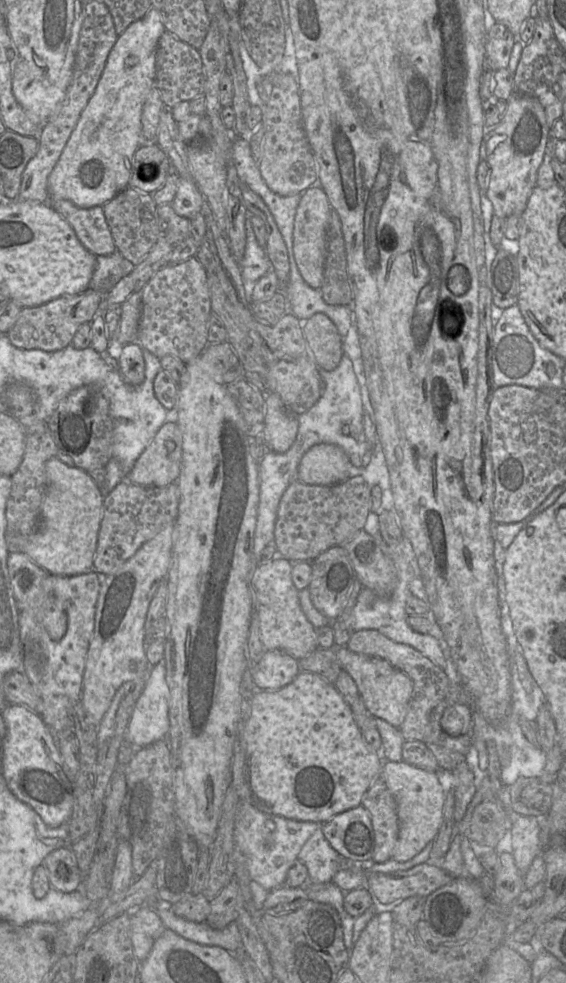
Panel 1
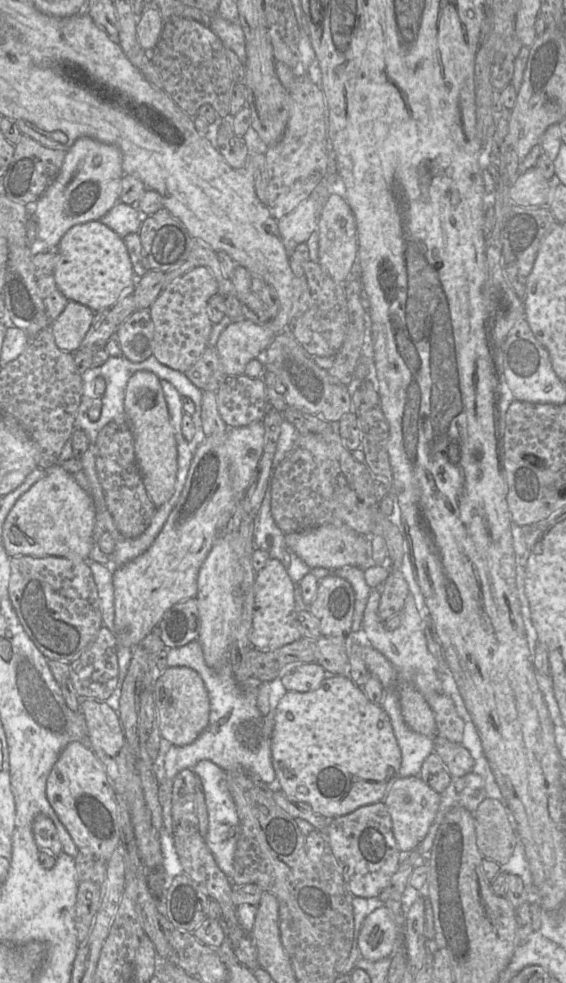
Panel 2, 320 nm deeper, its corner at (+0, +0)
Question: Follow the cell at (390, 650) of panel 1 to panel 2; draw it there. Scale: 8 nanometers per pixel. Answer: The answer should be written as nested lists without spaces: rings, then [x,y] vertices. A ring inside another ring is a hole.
[[[444,692],[425,695],[424,699],[433,712],[436,735],[451,742],[462,743],[464,721],[458,715],[453,700]]]

